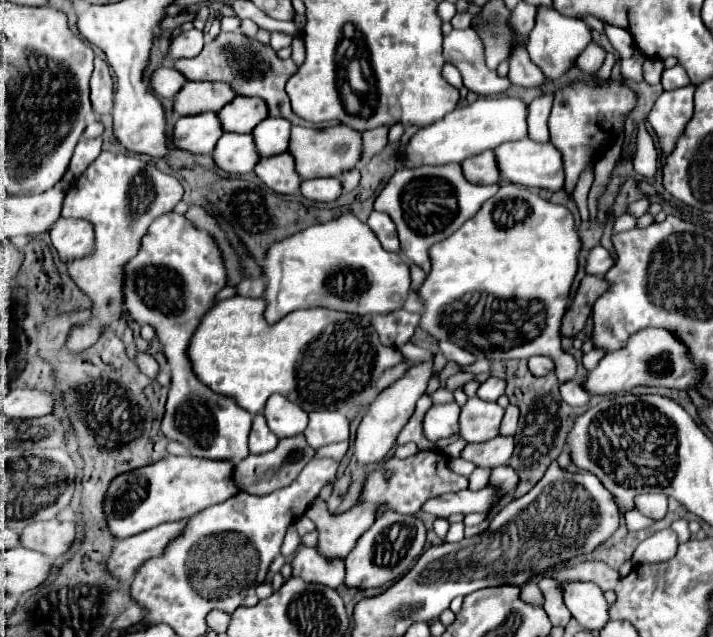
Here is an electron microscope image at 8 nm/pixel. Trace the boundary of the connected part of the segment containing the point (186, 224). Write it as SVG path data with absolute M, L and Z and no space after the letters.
M168 212L150 224L140 240L140 252L124 264L124 308L138 324L150 324L156 330L170 364L172 382L162 420L164 436L188 446L192 456L240 462L248 456L252 414L240 408L234 398L220 396L200 384L186 354L200 318L214 306L216 294L226 282L222 250L212 234L196 228L186 216Z

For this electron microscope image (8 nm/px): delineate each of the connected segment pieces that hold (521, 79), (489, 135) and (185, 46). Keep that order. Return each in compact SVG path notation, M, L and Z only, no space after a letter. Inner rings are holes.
M518 46L518 50L512 52L512 60L508 60L508 62L510 62L508 78L516 86L524 86L524 88L540 86L546 80L544 74L540 72L540 68L530 62L526 46Z
M540 94L536 96L530 106L526 106L520 98L500 96L500 98L480 98L474 104L468 104L464 108L456 108L450 112L444 120L438 120L436 124L420 128L414 138L406 144L406 166L422 166L422 164L450 164L450 162L462 162L470 156L476 156L484 150L494 150L504 142L520 140L530 136L536 142L548 142L548 116L552 108L554 94ZM528 116L528 122L526 122Z
M194 28L194 30L182 32L180 36L176 36L172 40L172 44L168 46L166 56L172 58L172 60L192 58L192 56L198 56L198 52L202 50L202 46L204 46L204 32Z

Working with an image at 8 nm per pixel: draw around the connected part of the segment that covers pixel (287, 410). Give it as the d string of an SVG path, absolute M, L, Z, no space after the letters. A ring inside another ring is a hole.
M272 394L268 398L266 408L264 408L264 416L268 420L270 430L278 438L302 434L304 428L308 426L308 414L298 404L292 404L282 394Z

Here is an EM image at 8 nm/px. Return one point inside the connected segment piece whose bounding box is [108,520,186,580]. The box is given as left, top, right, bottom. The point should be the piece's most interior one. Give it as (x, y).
(128, 555)

